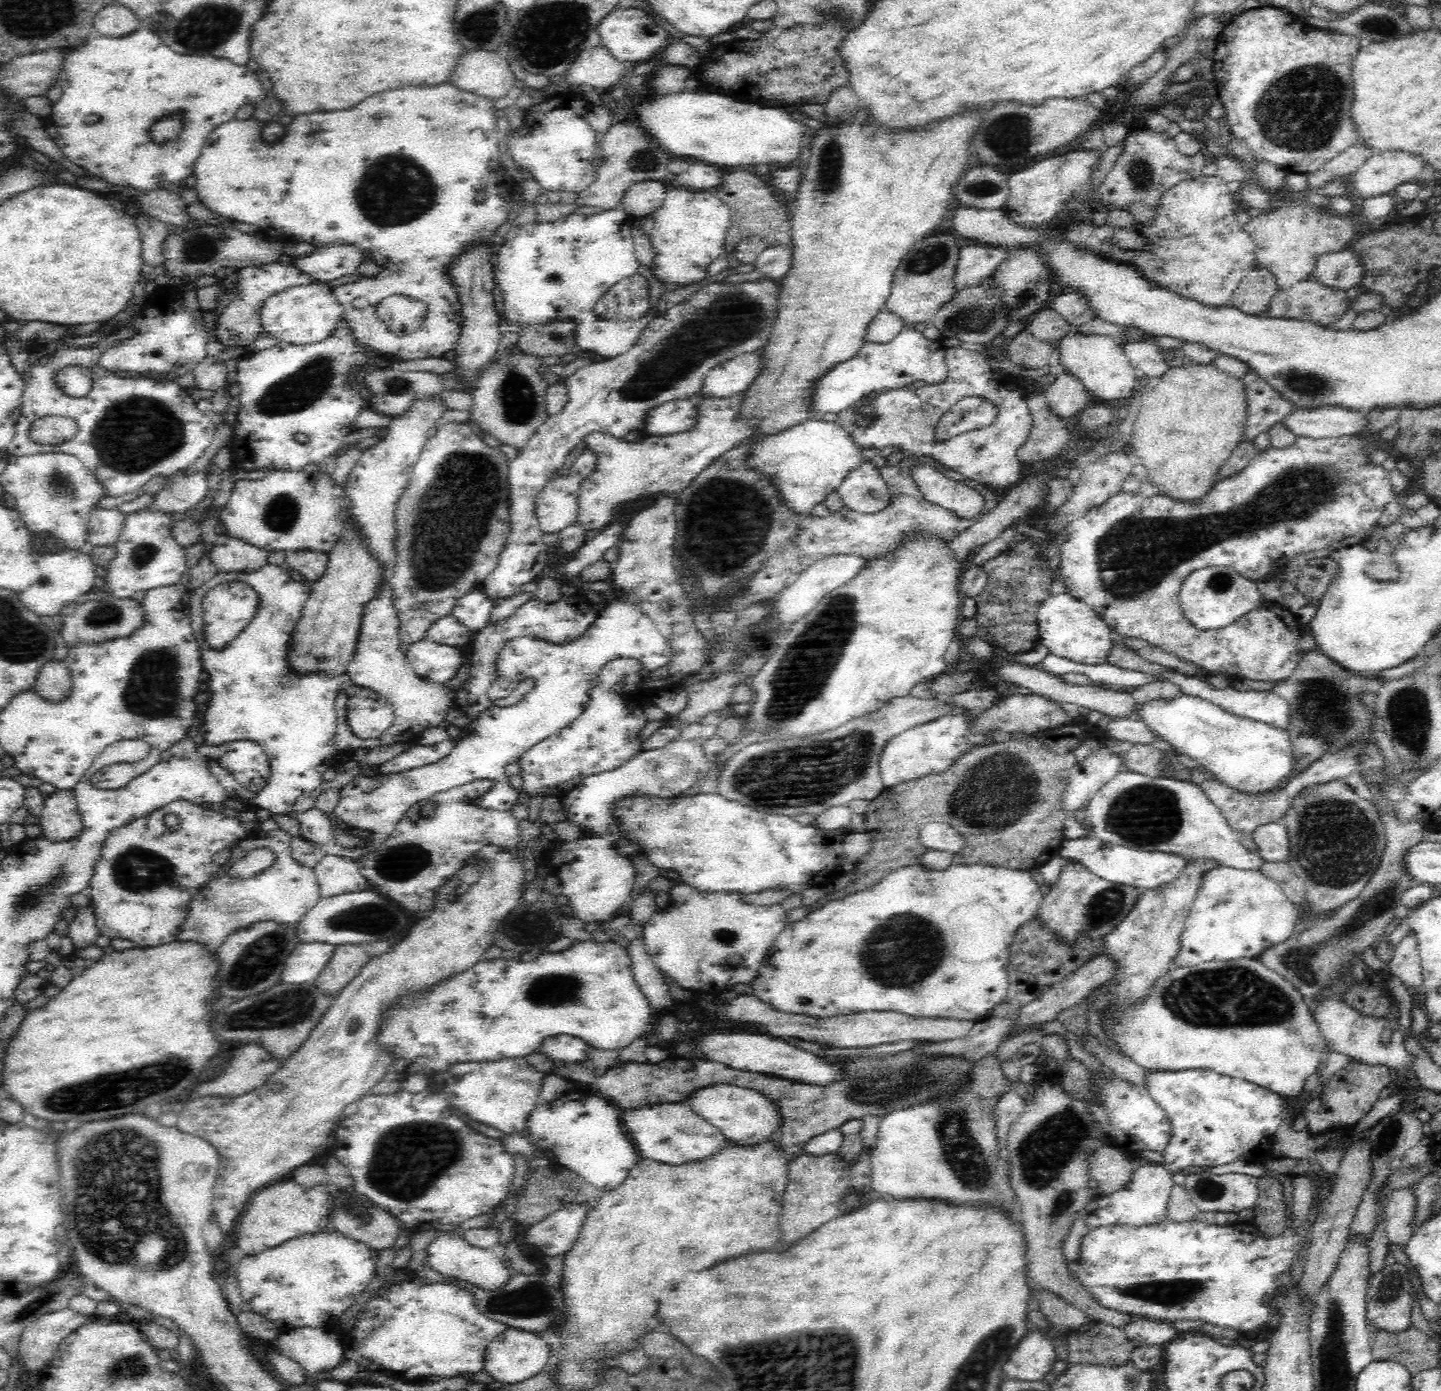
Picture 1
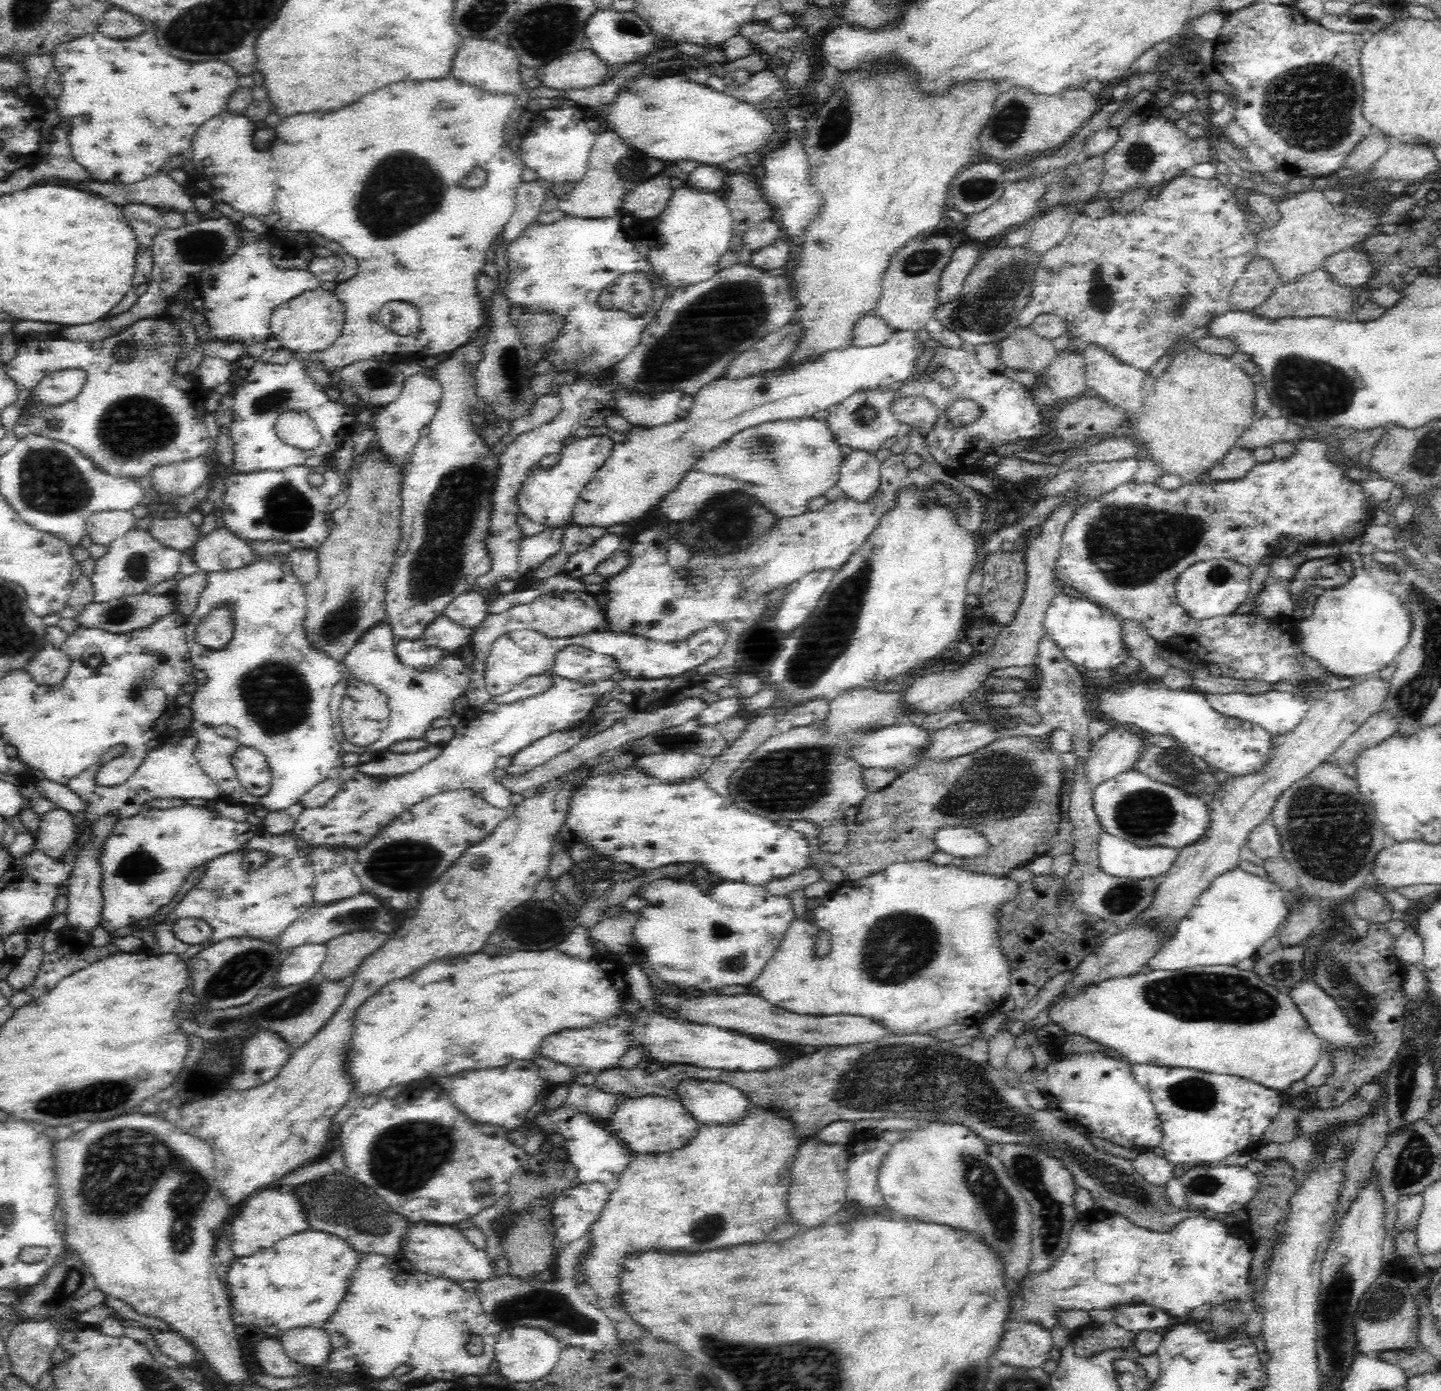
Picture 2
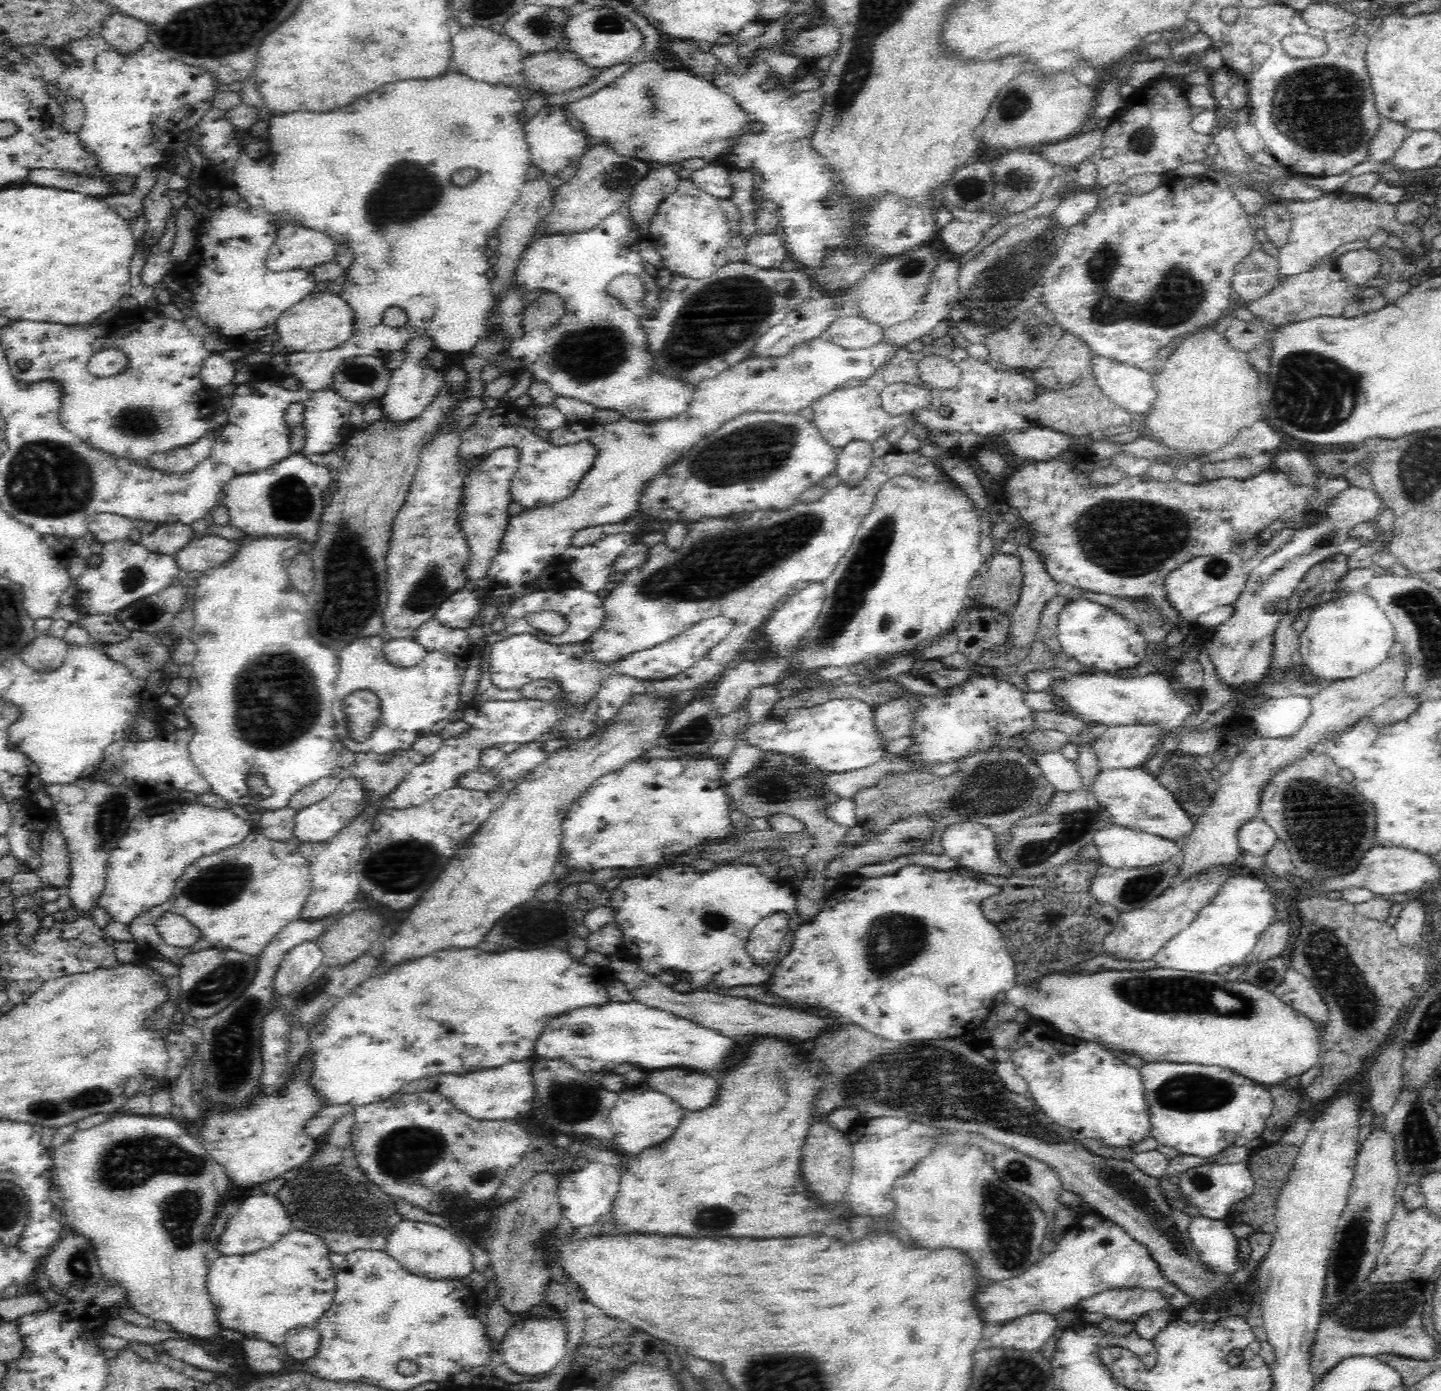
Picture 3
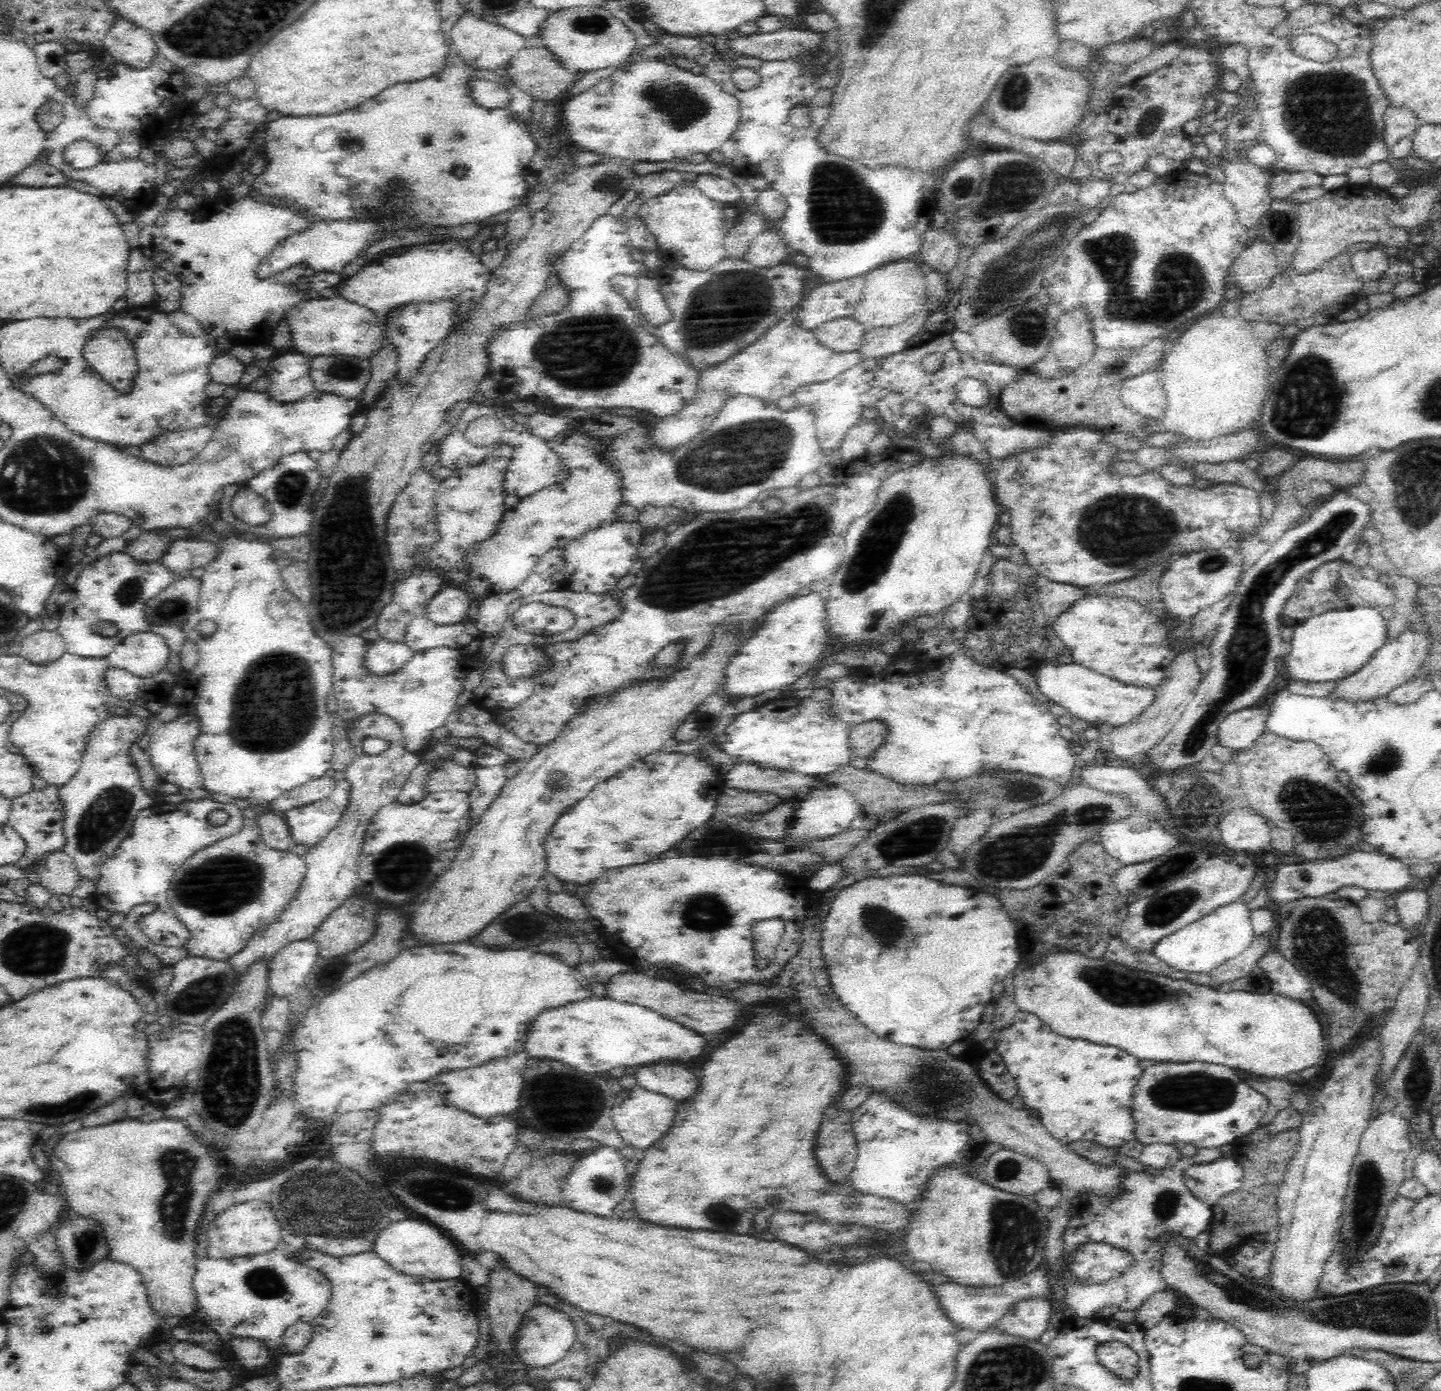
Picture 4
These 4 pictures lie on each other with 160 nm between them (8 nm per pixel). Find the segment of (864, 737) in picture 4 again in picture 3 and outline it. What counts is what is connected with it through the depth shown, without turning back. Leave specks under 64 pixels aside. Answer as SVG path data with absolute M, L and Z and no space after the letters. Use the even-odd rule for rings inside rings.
M914 698L888 700L873 707L873 725L884 742L904 738L913 718Z

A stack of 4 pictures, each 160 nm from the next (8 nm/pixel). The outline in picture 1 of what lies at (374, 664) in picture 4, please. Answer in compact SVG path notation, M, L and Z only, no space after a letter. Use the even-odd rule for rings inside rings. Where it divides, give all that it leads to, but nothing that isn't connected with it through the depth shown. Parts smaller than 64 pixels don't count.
M426 638L409 643L406 661L416 674L429 682L448 682L468 661L455 646L446 646Z

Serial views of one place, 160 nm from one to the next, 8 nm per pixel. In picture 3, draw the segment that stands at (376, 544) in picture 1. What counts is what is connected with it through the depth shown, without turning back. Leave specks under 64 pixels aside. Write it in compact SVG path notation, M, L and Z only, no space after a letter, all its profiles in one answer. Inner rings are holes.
M428 333L414 334L407 340L401 348L404 352L404 360L396 370L391 371L391 379L387 391L383 394L380 402L384 405L382 414L394 419L394 421L404 422L417 417L432 400L439 388L444 384L443 374L434 370L426 360L428 354L436 349L434 339Z

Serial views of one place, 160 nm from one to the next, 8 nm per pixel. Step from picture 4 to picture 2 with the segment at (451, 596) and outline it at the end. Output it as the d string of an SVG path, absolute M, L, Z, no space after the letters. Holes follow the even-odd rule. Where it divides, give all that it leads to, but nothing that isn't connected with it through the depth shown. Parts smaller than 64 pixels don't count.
M469 591L448 604L443 615L460 626L476 629L489 615L488 606L480 594Z

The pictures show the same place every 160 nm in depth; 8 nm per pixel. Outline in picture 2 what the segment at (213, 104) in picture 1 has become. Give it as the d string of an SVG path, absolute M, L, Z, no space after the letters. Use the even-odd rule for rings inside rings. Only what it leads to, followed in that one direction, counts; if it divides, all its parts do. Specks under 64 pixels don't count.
M96 31L94 34L86 34L82 38L76 38L76 40L70 40L70 42L64 42L60 46L56 46L53 54L56 54L54 67L62 76L63 86L61 93L56 97L58 116L60 120L68 119L68 121L72 121L72 129L69 135L70 148L72 149L74 159L90 172L92 179L96 178L96 180L132 184L140 182L140 180L146 180L150 176L169 176L171 171L181 169L186 162L192 161L193 134L196 132L196 129L205 120L226 112L228 110L226 109L228 98L230 98L232 92L240 88L238 85L240 75L231 69L230 66L227 66L226 62L216 60L208 62L182 62L182 60L162 52L162 48L158 46L154 34L150 34L150 32L142 32L138 38L132 38L132 40L114 40L114 38L102 34L100 31Z

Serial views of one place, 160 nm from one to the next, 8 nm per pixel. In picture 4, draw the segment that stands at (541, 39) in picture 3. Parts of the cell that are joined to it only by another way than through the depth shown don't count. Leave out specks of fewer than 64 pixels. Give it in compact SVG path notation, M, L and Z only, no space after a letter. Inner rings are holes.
M534 5L526 6L520 10L499 14L496 22L509 27L510 29L523 34L526 38L537 38L539 24L548 18L550 11L544 8L538 8Z

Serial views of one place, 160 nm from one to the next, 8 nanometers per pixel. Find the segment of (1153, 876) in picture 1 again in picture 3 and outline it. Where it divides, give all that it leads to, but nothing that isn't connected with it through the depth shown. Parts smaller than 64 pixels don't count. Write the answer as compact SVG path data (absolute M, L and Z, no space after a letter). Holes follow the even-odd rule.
M1114 822L1106 830L1099 830L1095 833L1094 844L1103 864L1113 868L1152 866L1166 862L1176 854L1180 854L1180 848L1174 840L1162 838L1162 836L1150 834L1142 830L1134 830Z

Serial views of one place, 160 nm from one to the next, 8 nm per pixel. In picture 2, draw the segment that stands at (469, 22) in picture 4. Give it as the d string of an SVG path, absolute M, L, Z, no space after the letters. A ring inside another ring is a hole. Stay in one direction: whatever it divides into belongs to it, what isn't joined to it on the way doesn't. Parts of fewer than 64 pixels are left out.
M463 38L454 58L452 76L460 80L470 80L470 84L482 87L492 93L514 92L518 94L522 90L522 76L520 70L523 66L518 60L518 54L514 48L490 40L490 38Z

